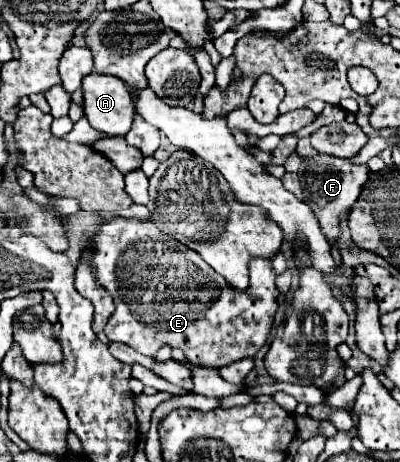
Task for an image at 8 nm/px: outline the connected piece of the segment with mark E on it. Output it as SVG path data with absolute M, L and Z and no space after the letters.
M113 217L101 225L91 247L97 251L93 257L97 281L111 293L115 301L117 323L105 325L105 335L111 341L127 343L149 357L153 357L163 345L169 345L173 349L181 349L189 363L201 367L221 367L239 361L241 357L255 357L255 353L265 345L271 333L279 297L279 289L275 285L277 273L271 259L253 258L249 264L249 287L239 291L233 289L225 277L213 271L197 251L185 245L177 247L177 241L161 233L151 219L141 221Z

